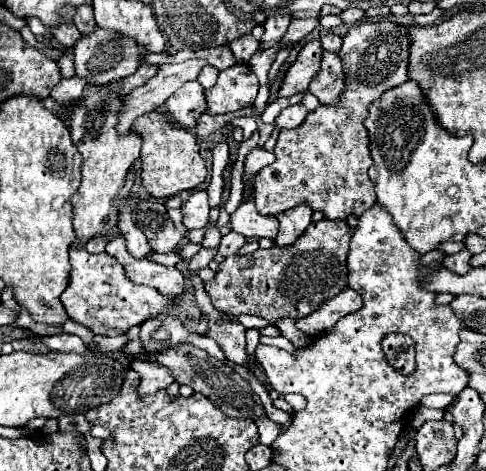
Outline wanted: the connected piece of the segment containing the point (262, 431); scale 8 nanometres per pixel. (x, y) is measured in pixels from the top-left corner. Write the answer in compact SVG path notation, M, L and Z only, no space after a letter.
M261 417L257 423L257 429L259 429L259 441L265 443L265 445L271 445L275 441L275 437L281 433L283 425L271 421L269 417Z

